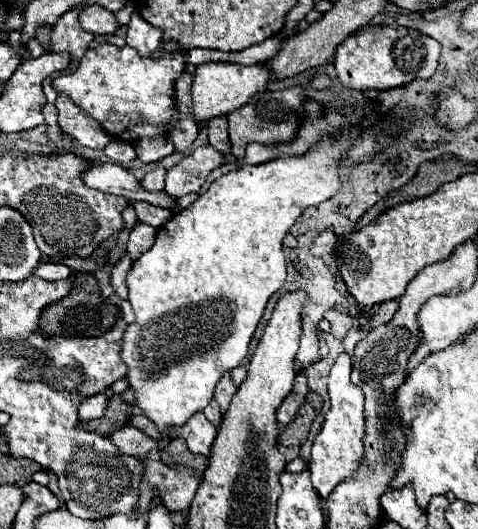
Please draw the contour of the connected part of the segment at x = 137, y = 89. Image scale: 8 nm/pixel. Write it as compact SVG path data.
M101 43L85 53L75 73L59 75L53 81L53 87L67 93L77 107L97 119L101 127L115 139L131 143L141 137L167 135L169 125L173 125L177 119L173 87L175 79L179 79L185 69L185 49L175 43L163 43L163 49L173 55L153 61L139 57L131 47L119 49L115 45Z

